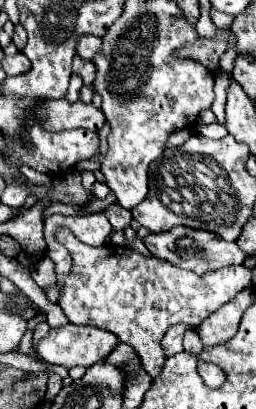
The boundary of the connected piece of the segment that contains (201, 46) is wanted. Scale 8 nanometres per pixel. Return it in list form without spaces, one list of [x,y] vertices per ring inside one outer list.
[[[220,29],[220,33],[214,39],[198,39],[196,45],[186,45],[180,53],[184,57],[194,57],[208,69],[216,71],[220,55],[228,49],[228,33],[228,29]]]

